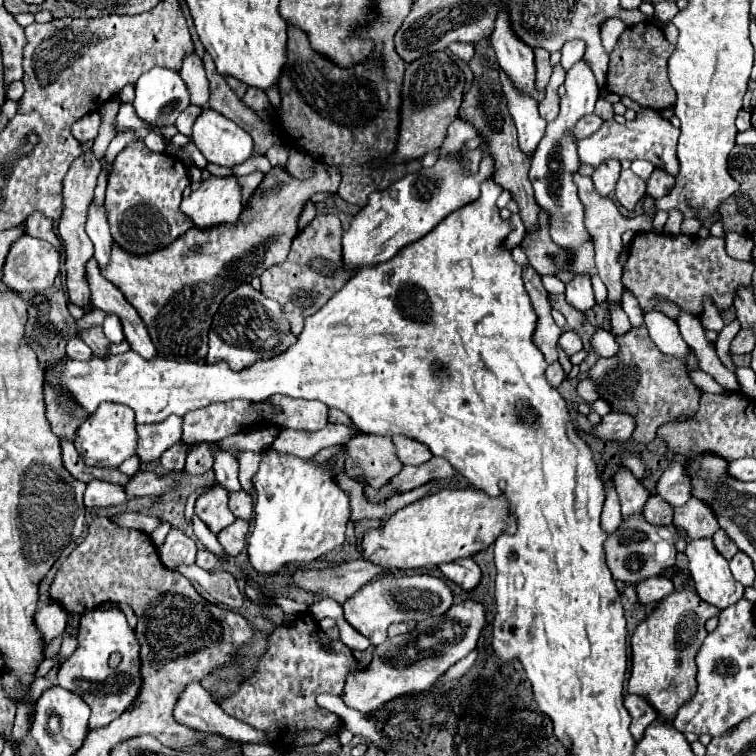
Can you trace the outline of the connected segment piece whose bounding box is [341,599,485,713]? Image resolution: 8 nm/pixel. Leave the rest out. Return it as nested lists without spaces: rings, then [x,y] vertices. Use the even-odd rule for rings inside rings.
[[[471,599],[451,605],[451,611],[447,611],[447,615],[419,621],[413,631],[389,637],[385,643],[377,645],[373,649],[371,663],[347,675],[341,699],[347,707],[359,713],[369,713],[381,709],[385,703],[401,695],[427,691],[451,665],[475,649],[483,625],[485,609],[481,603],[475,603]]]

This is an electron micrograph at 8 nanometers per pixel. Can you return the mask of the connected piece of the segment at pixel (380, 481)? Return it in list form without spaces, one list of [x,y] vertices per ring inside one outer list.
[[[359,433],[359,437],[351,437],[343,447],[347,453],[345,475],[351,479],[363,477],[367,487],[381,489],[403,469],[389,435]]]

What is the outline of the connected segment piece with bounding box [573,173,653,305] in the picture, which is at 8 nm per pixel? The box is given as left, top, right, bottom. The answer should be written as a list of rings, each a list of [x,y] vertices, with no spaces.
[[[575,175],[575,185],[579,187],[579,199],[583,201],[585,205],[585,225],[595,241],[595,261],[597,261],[597,269],[599,269],[599,277],[601,281],[605,283],[607,287],[607,303],[613,305],[613,303],[621,303],[621,295],[623,295],[623,283],[621,283],[621,273],[623,273],[623,267],[619,263],[619,253],[623,251],[623,241],[621,241],[621,235],[627,231],[627,229],[633,229],[633,231],[652,231],[653,219],[649,219],[647,215],[639,215],[635,219],[627,219],[619,213],[619,209],[615,207],[615,203],[609,199],[609,197],[603,197],[599,195],[595,189],[593,189],[593,181],[591,177],[583,177],[583,175]]]

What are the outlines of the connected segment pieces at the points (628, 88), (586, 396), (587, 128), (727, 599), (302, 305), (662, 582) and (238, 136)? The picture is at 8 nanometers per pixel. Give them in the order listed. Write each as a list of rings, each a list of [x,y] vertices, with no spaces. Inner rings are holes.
[[[637,23],[627,27],[617,47],[609,53],[609,71],[607,71],[607,83],[605,87],[611,93],[617,93],[619,97],[629,97],[645,107],[651,107],[655,111],[669,109],[675,105],[675,91],[667,77],[667,59],[675,51],[675,45],[671,45],[663,31],[653,23]]]
[[[589,378],[582,380],[578,384],[577,393],[586,403],[589,404],[598,399],[597,385]]]
[[[595,113],[579,119],[579,123],[575,125],[575,137],[577,139],[583,139],[583,137],[593,135],[601,127],[601,123],[603,123],[603,119],[599,115],[595,115]]]
[[[711,539],[689,541],[685,555],[689,557],[689,569],[697,595],[705,603],[717,609],[727,609],[743,597],[745,587],[733,579],[727,559],[717,553]]]
[[[305,227],[293,239],[287,259],[281,265],[269,267],[261,275],[261,293],[283,307],[293,335],[299,335],[303,321],[319,311],[327,299],[331,299],[331,295],[335,295],[355,275],[355,271],[347,271],[343,265],[341,233],[343,227]]]
[[[651,577],[651,579],[645,579],[645,581],[639,581],[635,585],[635,593],[637,593],[637,601],[641,605],[647,605],[647,603],[655,603],[659,599],[663,599],[665,595],[673,593],[673,583],[669,579],[663,579],[663,577]]]
[[[203,109],[197,117],[191,139],[209,163],[223,167],[245,163],[253,153],[251,135],[211,109]]]

